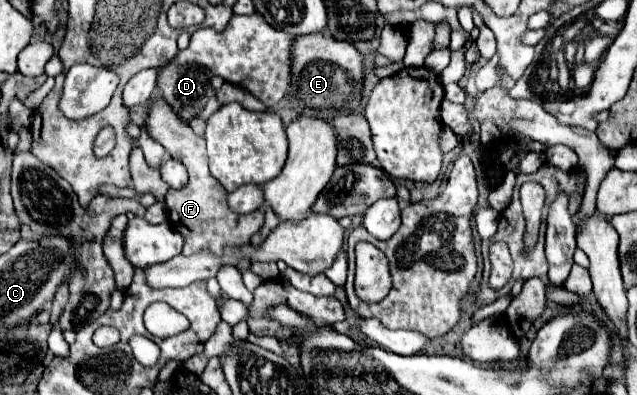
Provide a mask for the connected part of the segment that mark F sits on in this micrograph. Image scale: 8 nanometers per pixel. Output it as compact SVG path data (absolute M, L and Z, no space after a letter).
M160 97L150 99L150 111L148 111L144 125L150 131L150 137L154 141L158 141L174 159L178 159L188 169L188 177L190 177L188 185L182 189L168 189L168 193L164 197L164 203L168 209L168 219L174 225L174 229L184 237L182 255L192 255L202 247L208 247L210 251L214 251L214 255L222 255L224 247L248 245L250 237L264 223L264 209L240 215L228 207L228 203L226 203L228 193L208 171L206 141L202 137L198 137L186 123L182 123L178 119L178 115L174 115L170 111L170 105L166 101L162 101Z

